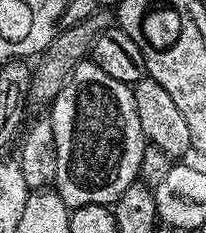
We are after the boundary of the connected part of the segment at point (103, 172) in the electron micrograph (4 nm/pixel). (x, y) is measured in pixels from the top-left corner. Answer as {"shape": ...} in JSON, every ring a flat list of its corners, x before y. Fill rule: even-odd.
{"shape":[[84,61,73,69,69,82,49,104,49,111,53,141,57,145,54,190,58,191,68,209,94,203,114,204,121,193,125,193,125,189,136,182,145,146,141,121,137,121,137,105,133,101,132,88,121,81,113,81,113,77,109,77,109,73,105,73,105,69,101,69,93,61]]}

